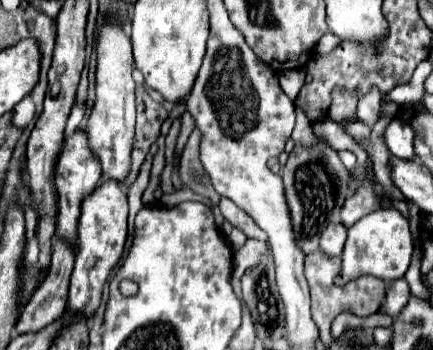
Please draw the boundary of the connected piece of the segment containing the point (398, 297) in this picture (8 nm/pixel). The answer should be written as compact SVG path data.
M405 278L393 280L387 288L383 312L387 312L389 316L397 316L401 312L401 308L407 304L407 300L409 300L409 286L407 286Z

